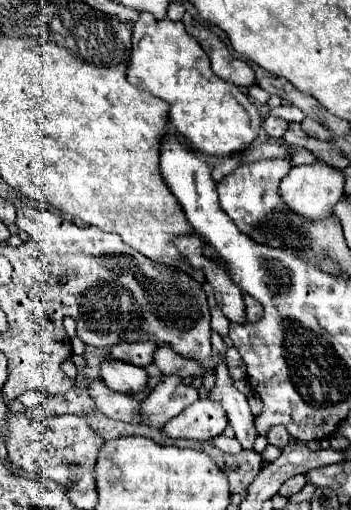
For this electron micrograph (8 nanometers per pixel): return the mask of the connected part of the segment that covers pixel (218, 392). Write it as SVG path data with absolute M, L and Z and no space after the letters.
M212 332L212 354L216 358L216 366L214 366L216 384L208 396L212 398L212 402L218 402L226 412L228 424L236 432L236 440L244 448L252 448L258 436L254 430L254 416L250 412L248 398L242 392L238 392L238 388L234 386L234 378L230 376L228 362L226 362L226 352L228 346L224 344L222 336L218 332Z

